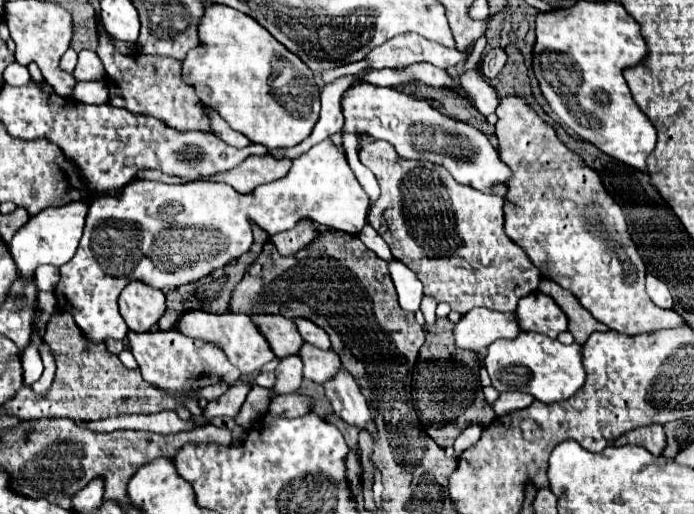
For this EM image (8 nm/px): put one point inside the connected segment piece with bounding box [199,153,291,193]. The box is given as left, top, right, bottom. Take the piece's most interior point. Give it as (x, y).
(256, 170)

